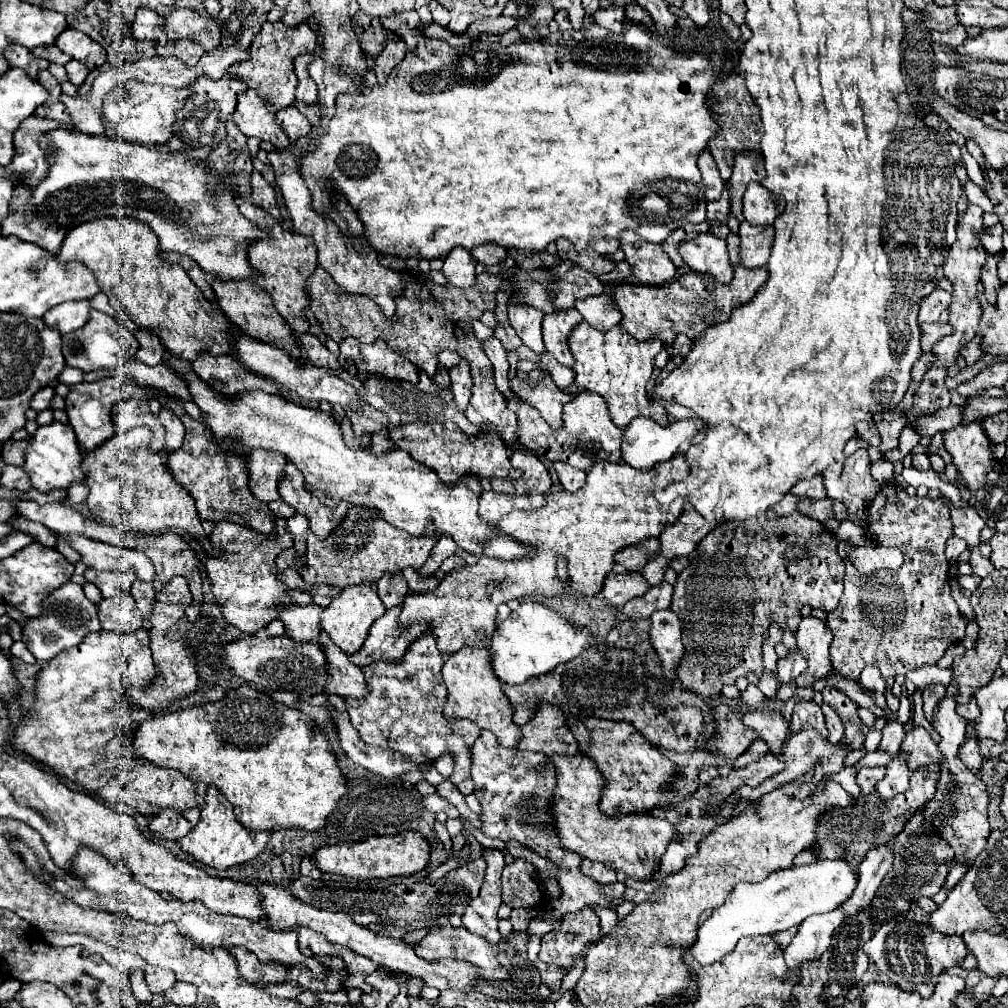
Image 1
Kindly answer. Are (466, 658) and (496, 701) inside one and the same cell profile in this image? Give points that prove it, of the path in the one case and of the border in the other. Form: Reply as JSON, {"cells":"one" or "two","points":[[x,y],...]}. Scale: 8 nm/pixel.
{"cells":"one","points":[[474,664],[483,685]]}

